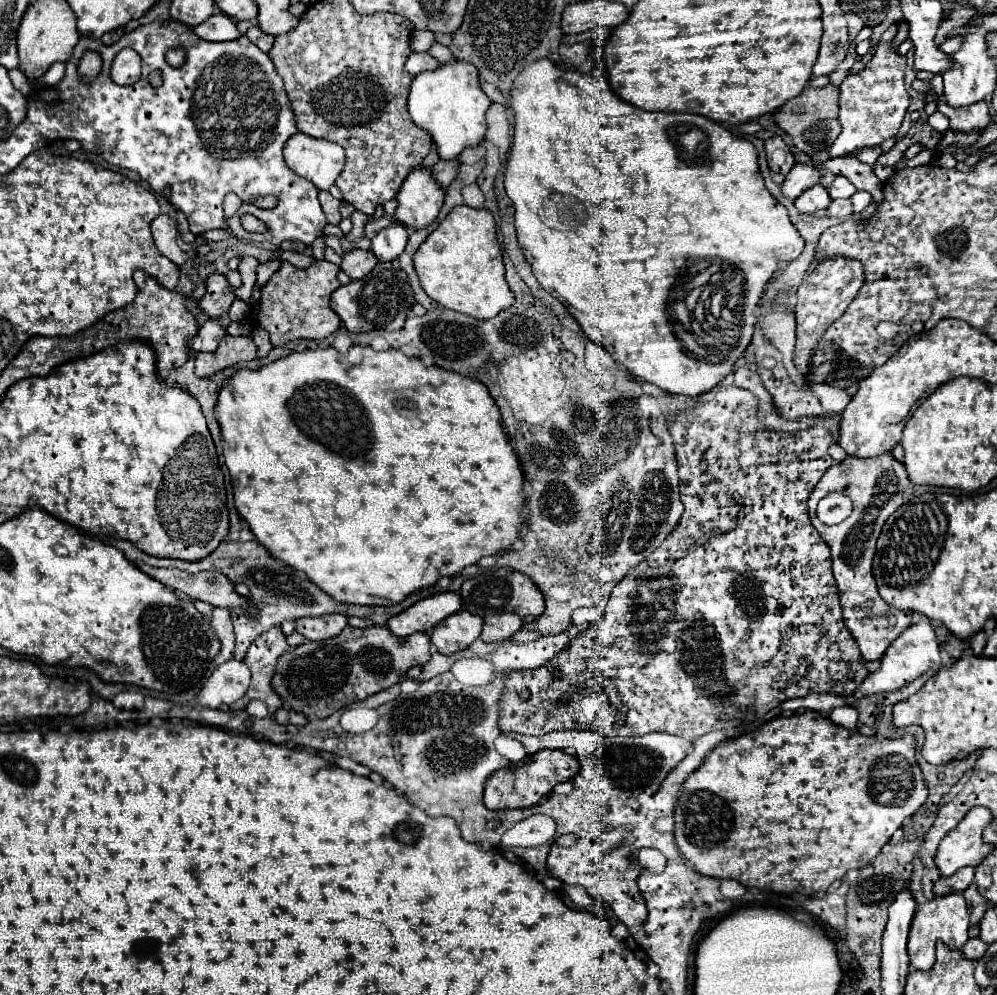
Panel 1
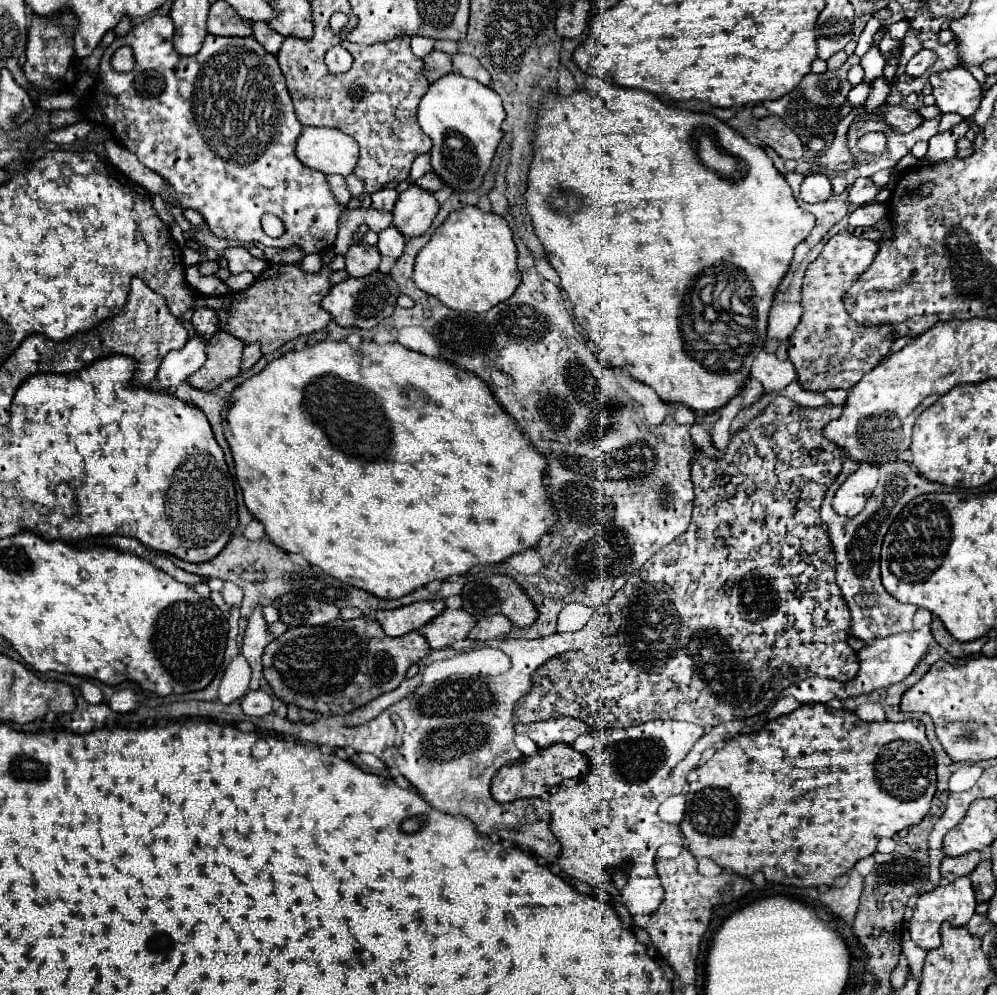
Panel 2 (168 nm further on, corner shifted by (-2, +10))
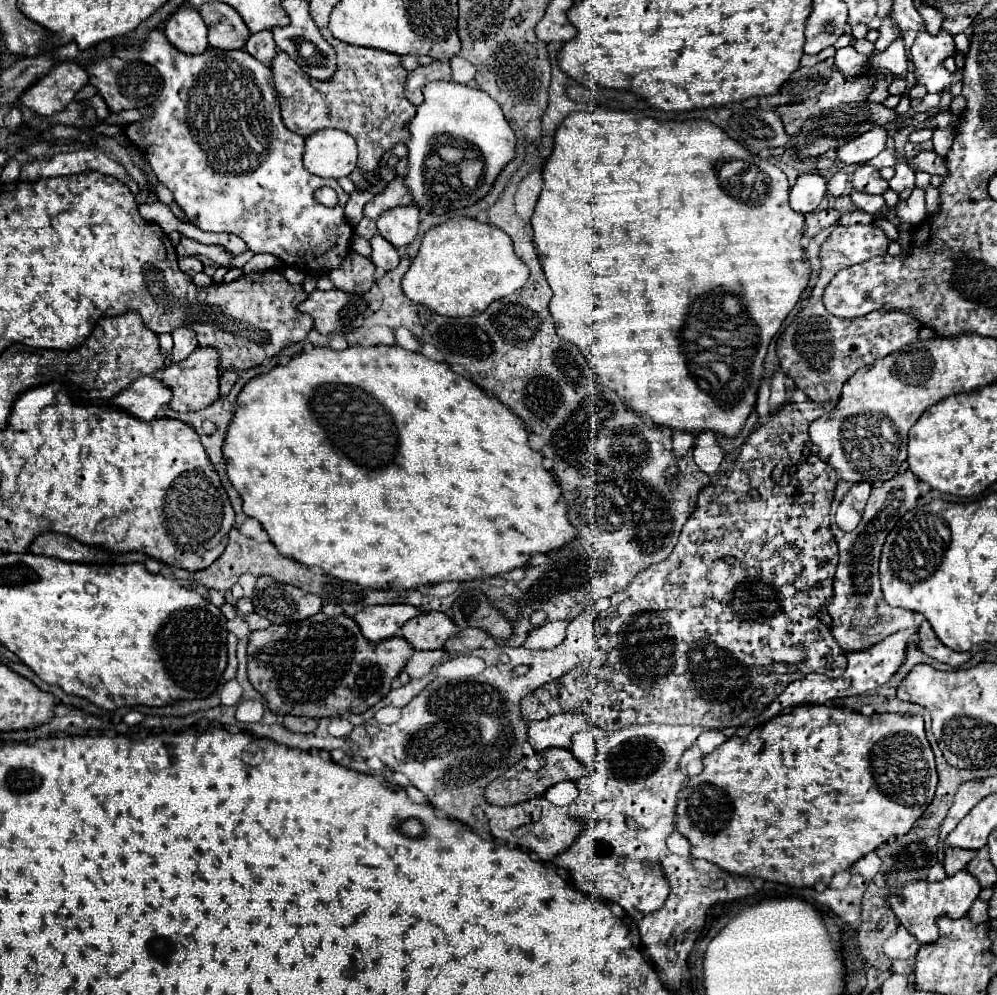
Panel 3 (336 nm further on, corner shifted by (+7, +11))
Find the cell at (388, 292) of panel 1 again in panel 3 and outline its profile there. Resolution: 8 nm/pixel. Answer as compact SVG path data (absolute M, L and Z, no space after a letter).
M313 290L297 310L313 318L313 326L319 334L349 334L363 324L367 302L363 296L343 294L341 290Z

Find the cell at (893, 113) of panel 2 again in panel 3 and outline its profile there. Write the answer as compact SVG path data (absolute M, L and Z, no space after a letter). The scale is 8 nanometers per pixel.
M859 102L859 106L851 104L851 106L835 106L829 110L823 110L821 114L809 118L801 132L797 136L791 138L789 142L789 150L791 150L791 158L793 160L801 160L801 162L809 162L809 160L817 160L819 156L823 156L827 150L837 150L843 144L847 144L849 140L869 132L875 126L883 126L883 124L891 124L897 120L895 110L885 108L883 104L873 104L873 102Z

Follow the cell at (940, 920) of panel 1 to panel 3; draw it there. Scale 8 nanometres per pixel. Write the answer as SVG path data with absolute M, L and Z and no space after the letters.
M959 870L955 876L949 876L941 882L929 882L929 880L907 882L905 886L897 888L895 894L889 896L889 908L895 912L901 926L905 926L919 940L919 944L931 944L939 938L935 920L939 916L947 916L947 918L965 916L971 904L977 900L979 892L981 892L981 886L977 878L967 870Z

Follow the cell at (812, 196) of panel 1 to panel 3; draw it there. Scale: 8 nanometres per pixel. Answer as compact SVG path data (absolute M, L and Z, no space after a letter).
M801 174L791 188L791 208L795 212L813 212L827 194L827 180L819 174Z

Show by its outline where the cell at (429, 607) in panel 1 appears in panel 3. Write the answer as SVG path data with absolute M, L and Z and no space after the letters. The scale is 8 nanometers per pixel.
M387 604L387 606L365 606L361 612L353 616L353 620L359 624L361 634L371 640L387 640L399 632L399 628L415 618L419 610L409 604Z

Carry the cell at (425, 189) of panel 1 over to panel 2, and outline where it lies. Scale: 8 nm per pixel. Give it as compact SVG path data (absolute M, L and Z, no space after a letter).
M410 183L410 187L398 195L394 205L394 227L406 237L418 237L432 225L438 209L440 205L434 193L428 193L420 185Z

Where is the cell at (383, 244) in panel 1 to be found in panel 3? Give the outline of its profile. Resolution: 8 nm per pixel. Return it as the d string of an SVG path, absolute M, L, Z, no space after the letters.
M373 236L371 238L371 246L373 246L373 252L369 256L369 260L377 266L377 268L383 268L383 270L391 270L399 264L399 254L395 250L395 246L391 246L383 236Z

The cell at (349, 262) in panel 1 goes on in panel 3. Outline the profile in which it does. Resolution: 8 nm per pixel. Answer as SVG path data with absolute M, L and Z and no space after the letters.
M349 252L343 266L329 272L329 280L347 294L365 294L375 284L375 266L369 258Z

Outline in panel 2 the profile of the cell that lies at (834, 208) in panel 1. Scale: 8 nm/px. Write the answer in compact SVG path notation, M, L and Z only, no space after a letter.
M858 177L858 179L850 185L850 189L848 189L848 203L850 203L852 207L860 207L860 205L864 205L864 203L872 203L874 197L876 197L876 193L878 193L878 189L874 187L874 183L872 183L870 179Z

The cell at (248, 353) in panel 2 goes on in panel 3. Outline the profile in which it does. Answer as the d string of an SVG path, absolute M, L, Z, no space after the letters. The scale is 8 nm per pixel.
M227 372L227 374L223 374L221 380L219 380L219 394L221 394L221 396L229 394L229 390L231 390L233 384L235 384L235 380L237 380L237 374L235 374L235 372Z

